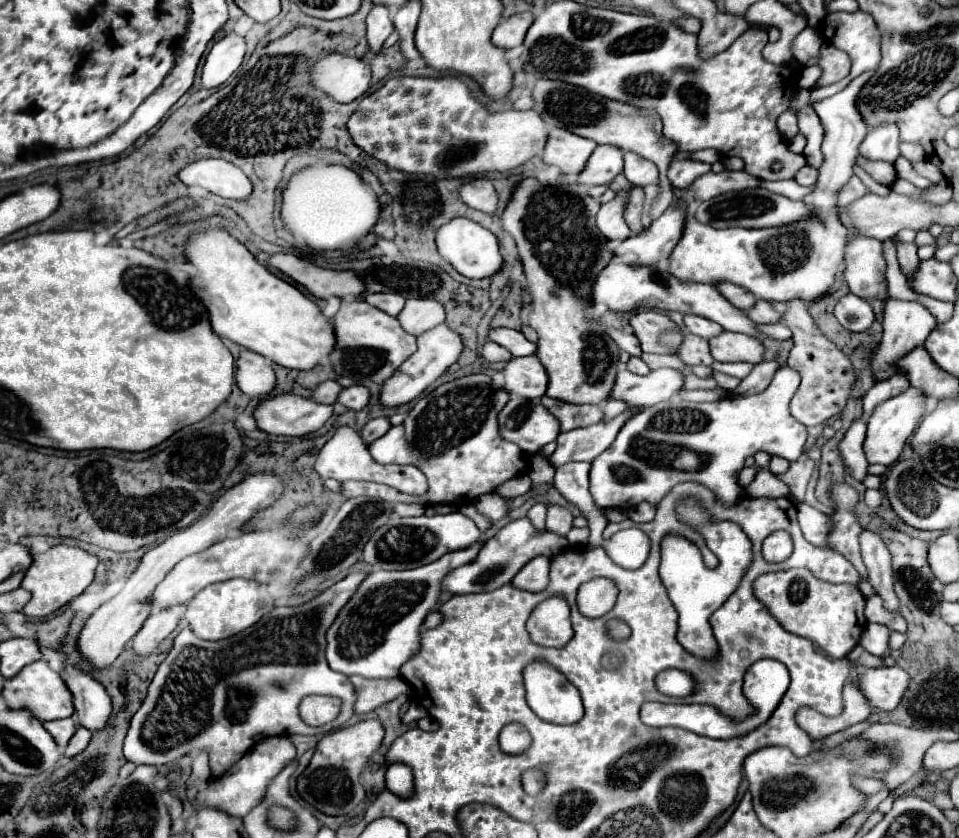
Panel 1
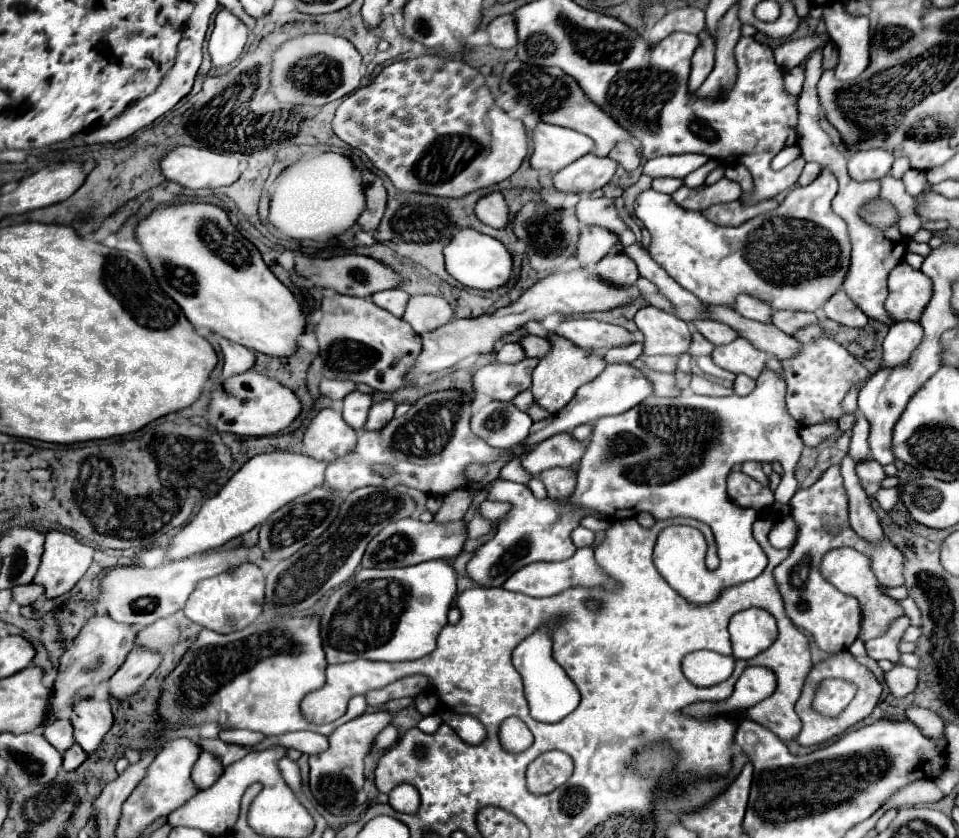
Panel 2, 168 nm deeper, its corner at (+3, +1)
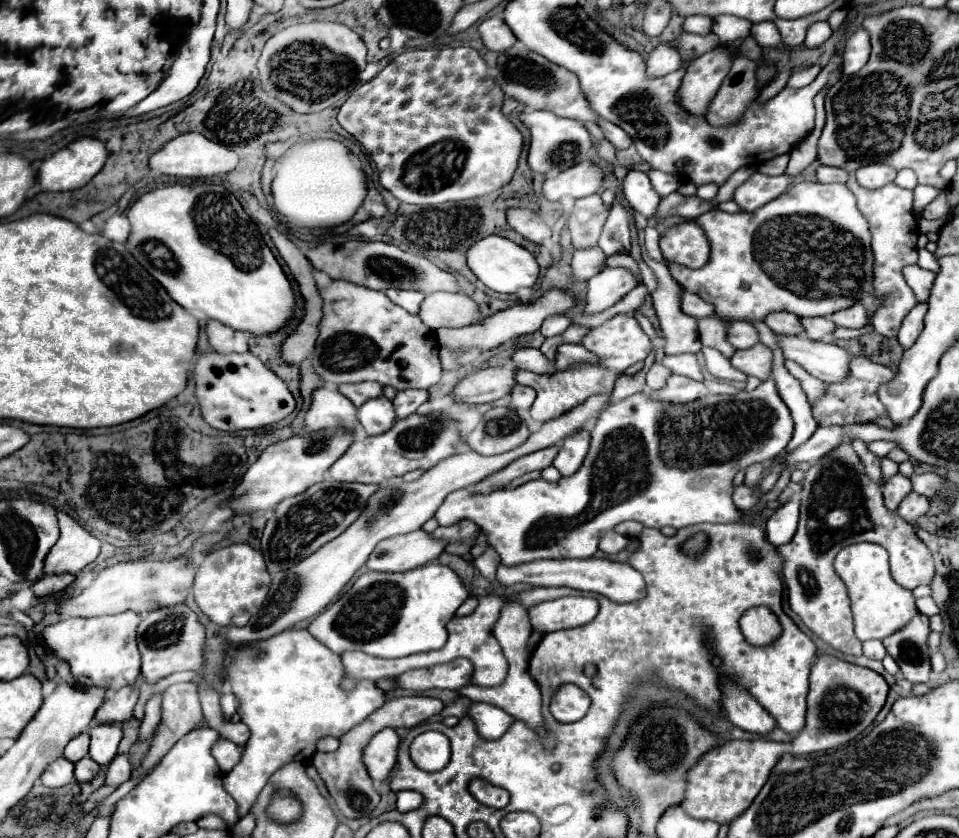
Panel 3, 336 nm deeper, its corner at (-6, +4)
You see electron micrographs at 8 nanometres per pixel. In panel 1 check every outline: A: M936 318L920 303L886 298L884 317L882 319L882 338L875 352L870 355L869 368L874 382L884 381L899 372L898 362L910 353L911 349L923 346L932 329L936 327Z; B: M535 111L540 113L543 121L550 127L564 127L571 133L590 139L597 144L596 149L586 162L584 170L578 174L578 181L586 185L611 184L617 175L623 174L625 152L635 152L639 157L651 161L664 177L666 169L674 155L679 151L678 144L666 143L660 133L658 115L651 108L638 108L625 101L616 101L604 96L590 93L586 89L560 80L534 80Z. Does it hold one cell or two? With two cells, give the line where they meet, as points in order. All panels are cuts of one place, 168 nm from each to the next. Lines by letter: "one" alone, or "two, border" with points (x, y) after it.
A: one
B: two, border (597, 145), (611, 144), (625, 151)

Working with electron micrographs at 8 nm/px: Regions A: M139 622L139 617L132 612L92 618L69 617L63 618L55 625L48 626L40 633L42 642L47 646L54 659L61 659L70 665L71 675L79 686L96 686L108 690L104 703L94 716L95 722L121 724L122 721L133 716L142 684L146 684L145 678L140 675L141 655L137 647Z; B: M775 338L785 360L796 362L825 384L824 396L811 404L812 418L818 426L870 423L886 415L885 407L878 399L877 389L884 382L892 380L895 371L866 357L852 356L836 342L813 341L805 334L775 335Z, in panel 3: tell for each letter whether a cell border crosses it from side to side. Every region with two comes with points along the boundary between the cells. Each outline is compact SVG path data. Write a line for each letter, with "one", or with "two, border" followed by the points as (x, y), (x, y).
A: two, border (139, 674), (129, 684), (125, 684), (116, 690), (108, 691)
B: two, border (852, 356), (848, 361), (847, 373), (844, 378), (825, 384)

